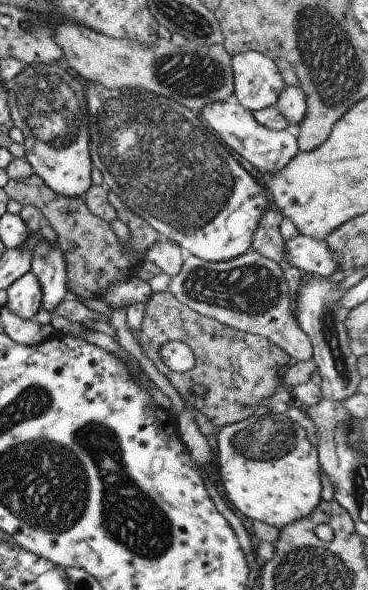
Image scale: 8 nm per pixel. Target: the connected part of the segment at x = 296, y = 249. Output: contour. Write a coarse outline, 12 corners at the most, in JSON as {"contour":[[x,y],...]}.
{"contour":[[298,235],[286,241],[287,263],[300,273],[339,271],[325,241]]}

